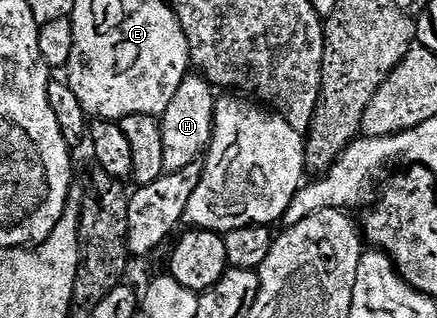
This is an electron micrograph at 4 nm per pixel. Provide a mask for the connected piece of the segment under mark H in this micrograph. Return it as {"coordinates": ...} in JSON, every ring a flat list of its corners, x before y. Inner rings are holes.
{"coordinates":[[200,73,186,75,179,89,175,89,171,105,167,105,167,109,159,116,163,133,163,165,166,172,187,169,187,165,198,162,208,152,209,142,213,139,213,114,216,104,213,84]]}

